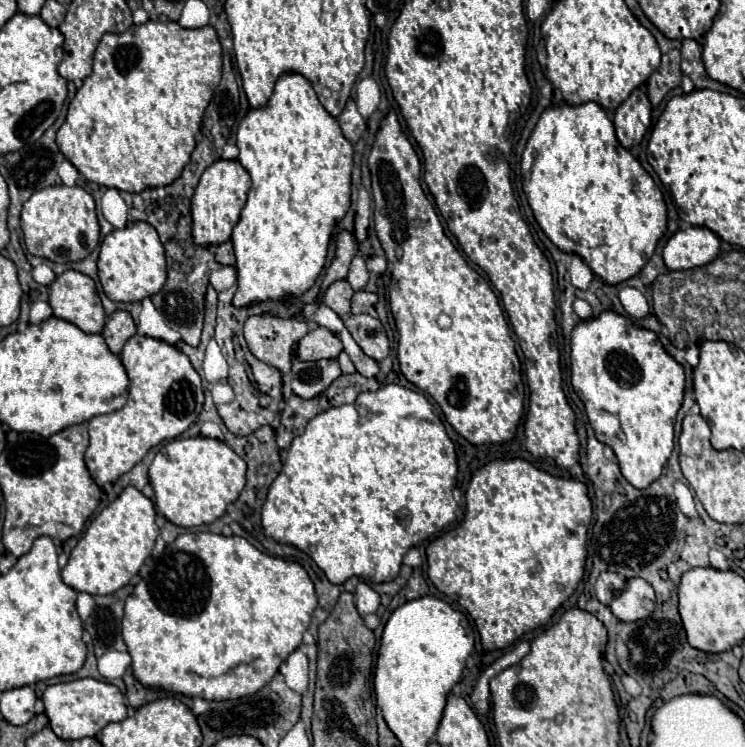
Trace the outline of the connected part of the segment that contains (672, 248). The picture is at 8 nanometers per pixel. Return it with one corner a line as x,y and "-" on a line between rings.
702,226
678,230
664,248
664,264
668,270
688,270
710,264
720,254
720,238

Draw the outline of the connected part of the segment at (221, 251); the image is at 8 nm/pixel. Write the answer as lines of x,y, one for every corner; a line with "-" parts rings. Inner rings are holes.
222,242
214,248
214,254
216,254
216,260
224,266
234,266
234,250
232,250
232,242

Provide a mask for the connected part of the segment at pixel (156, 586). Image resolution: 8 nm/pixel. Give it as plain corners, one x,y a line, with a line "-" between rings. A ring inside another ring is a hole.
198,532
198,534
180,534
172,544
166,546
162,558
156,564
156,570
140,580
134,588
134,592
126,598
126,612
122,622
122,636
128,646
128,652
132,656
132,670
134,676
146,686
146,688
164,688
168,692
178,692
192,698
204,698
204,700
236,700
240,696
248,696
252,692
258,692
264,684
272,680
272,676
278,672
280,664
286,660
288,654
292,654
302,644
302,634
310,626
312,612
318,605
317,596
314,594
314,584
308,576
308,572
298,562
288,562
282,558
268,556
254,548
246,538
242,536
222,536
212,532

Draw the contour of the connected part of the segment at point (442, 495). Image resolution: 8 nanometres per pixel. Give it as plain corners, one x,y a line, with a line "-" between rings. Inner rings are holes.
386,384
374,392
362,392
356,398
356,402
352,402
352,404
344,404
344,406
336,406
336,408
328,408
328,410
320,412
316,418
312,418
308,422
304,434
300,434
292,440
284,466
282,466
278,478
272,482
266,502
262,506
262,528
264,528
266,536
272,536
276,542
292,544
292,546
300,548
302,552
306,552
326,572
326,576
332,584
342,584
350,576
362,576
362,580
368,584
390,582
398,576
402,556
412,546
428,540
434,534
437,536
438,532
442,532
444,528
455,522
458,504
452,496
452,490
456,486
456,474
458,474
458,458
456,458
454,444
448,438
442,420
434,414
428,398
422,392
410,390
400,384

